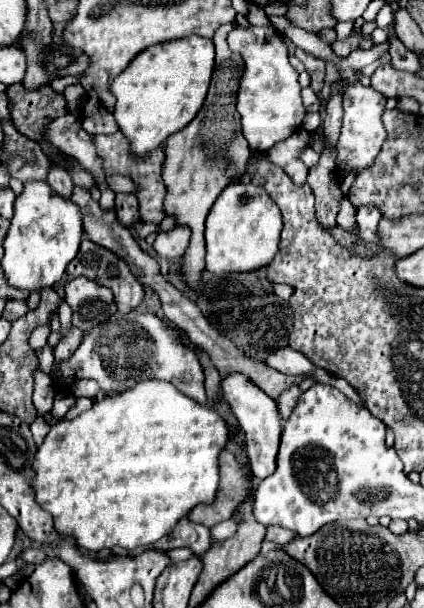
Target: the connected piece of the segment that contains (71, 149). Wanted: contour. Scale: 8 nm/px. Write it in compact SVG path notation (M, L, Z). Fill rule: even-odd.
M64 114L48 126L46 138L64 154L76 158L96 178L96 184L102 192L100 198L102 210L114 208L114 192L106 184L106 174L102 170L102 158L96 154L94 136L86 134L78 120L68 120L68 114Z

